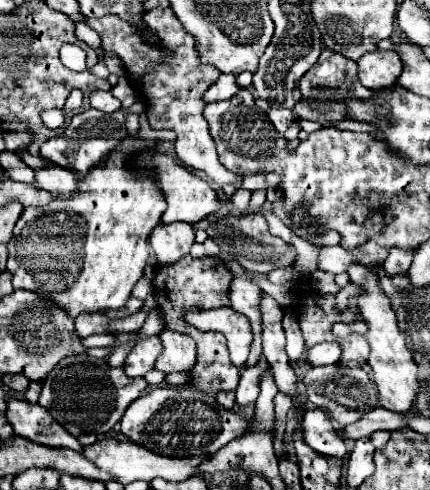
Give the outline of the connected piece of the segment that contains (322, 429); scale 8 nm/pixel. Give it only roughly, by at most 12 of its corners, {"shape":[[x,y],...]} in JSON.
{"shape":[[324,411],[302,417],[304,443],[326,457],[346,457],[344,439]]}

